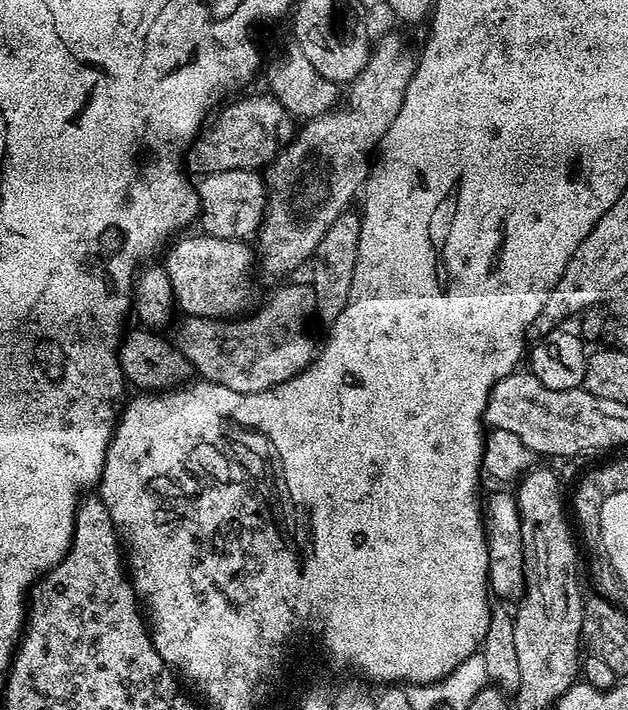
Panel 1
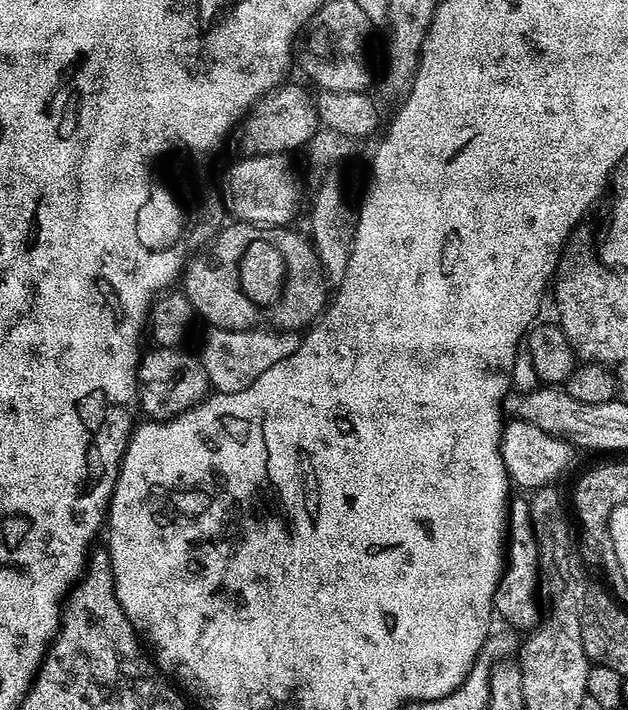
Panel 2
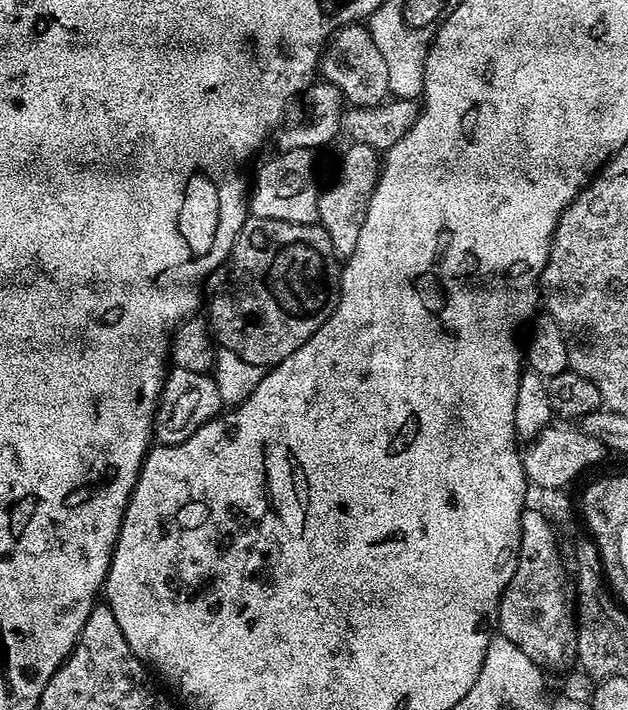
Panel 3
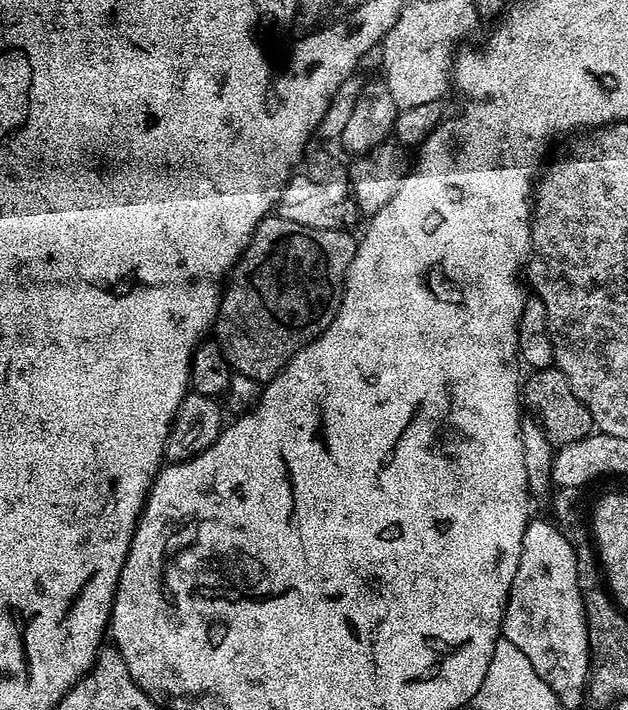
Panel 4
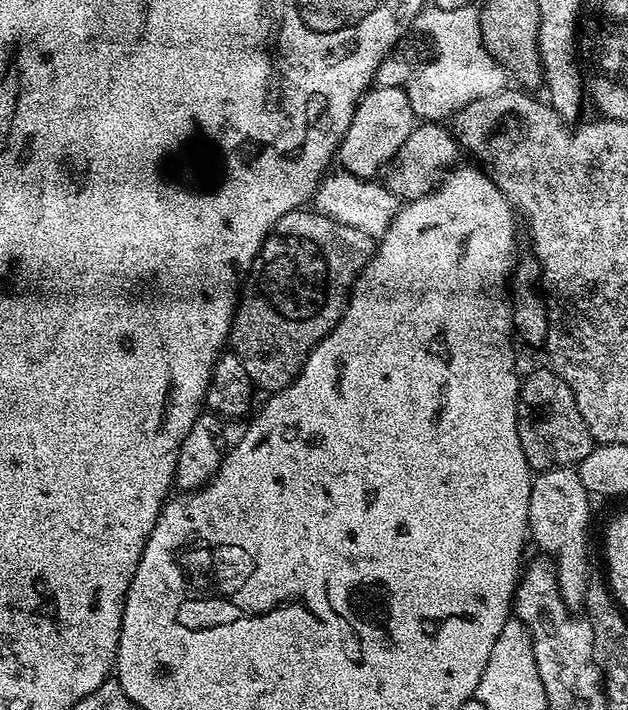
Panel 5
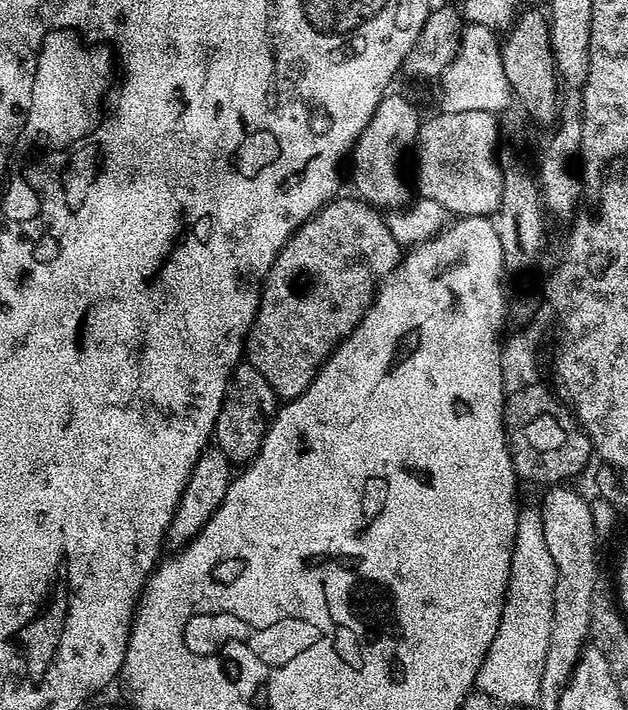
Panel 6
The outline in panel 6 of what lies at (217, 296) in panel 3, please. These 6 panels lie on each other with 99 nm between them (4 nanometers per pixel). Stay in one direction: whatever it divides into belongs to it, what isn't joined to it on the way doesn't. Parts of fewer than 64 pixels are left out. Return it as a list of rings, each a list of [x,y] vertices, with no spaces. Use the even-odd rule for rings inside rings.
[[[337,198],[330,201],[320,211],[315,212],[302,227],[296,229],[292,233],[291,238],[282,246],[278,258],[270,266],[270,270],[267,276],[265,276],[260,289],[260,309],[256,311],[256,317],[244,341],[244,356],[246,357],[247,364],[254,366],[254,370],[258,370],[258,374],[262,374],[262,378],[266,378],[266,382],[276,391],[277,397],[281,401],[287,402],[296,396],[301,396],[314,383],[318,370],[328,361],[330,353],[355,330],[358,322],[366,314],[368,307],[372,305],[372,299],[376,297],[378,285],[395,270],[403,259],[403,247],[394,238],[394,234],[390,234],[387,221],[381,216],[381,213],[373,208],[371,204],[365,204],[359,198],[351,199],[343,200],[343,198]]]

